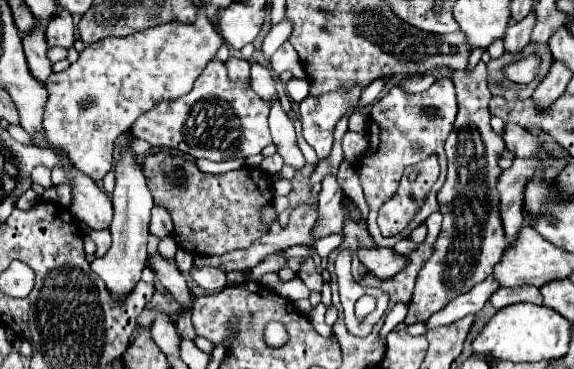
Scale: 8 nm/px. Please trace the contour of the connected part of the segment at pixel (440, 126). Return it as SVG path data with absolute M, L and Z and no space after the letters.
M441 78L437 80L429 90L421 92L421 94L409 94L407 90L403 90L399 84L395 84L387 96L383 96L381 100L377 100L371 106L371 114L369 114L369 124L367 124L367 134L369 134L369 148L367 152L357 160L355 164L355 172L361 180L363 186L363 194L365 200L369 204L369 232L375 238L377 246L385 246L385 248L393 248L401 238L397 236L383 236L379 226L377 226L377 210L379 206L389 200L397 186L399 180L403 176L403 170L411 164L417 164L421 160L425 160L431 154L439 156L439 164L441 164L441 176L437 180L437 184L433 186L433 190L429 192L429 196L425 198L423 208L419 210L419 214L413 218L413 222L401 232L401 236L409 236L419 224L423 224L433 212L439 210L439 202L437 202L437 192L441 188L441 184L445 182L445 174L447 174L447 158L445 158L445 138L449 136L449 132L453 130L453 122L455 122L455 114L457 114L457 100L455 100L455 86L449 78Z

